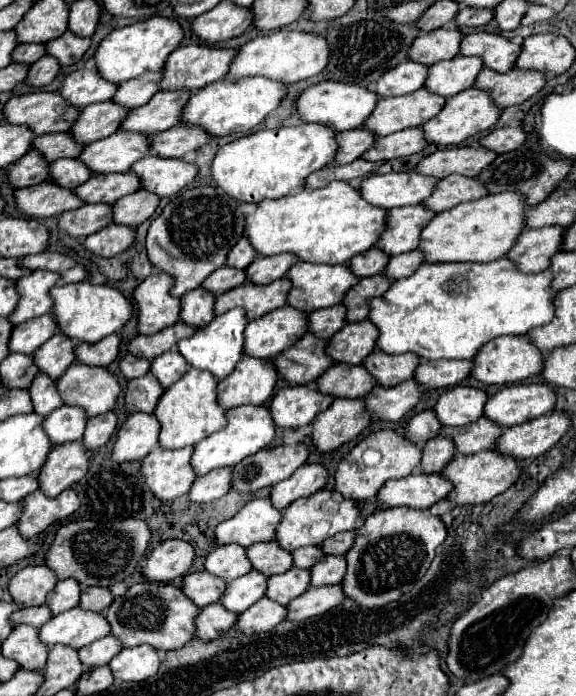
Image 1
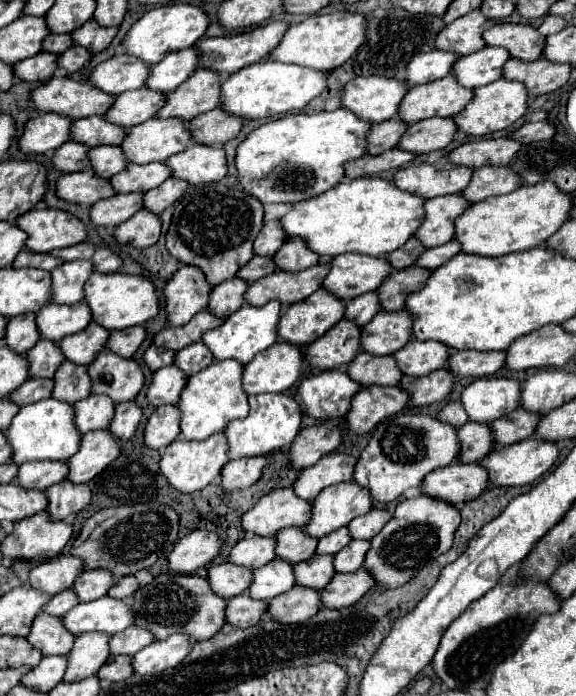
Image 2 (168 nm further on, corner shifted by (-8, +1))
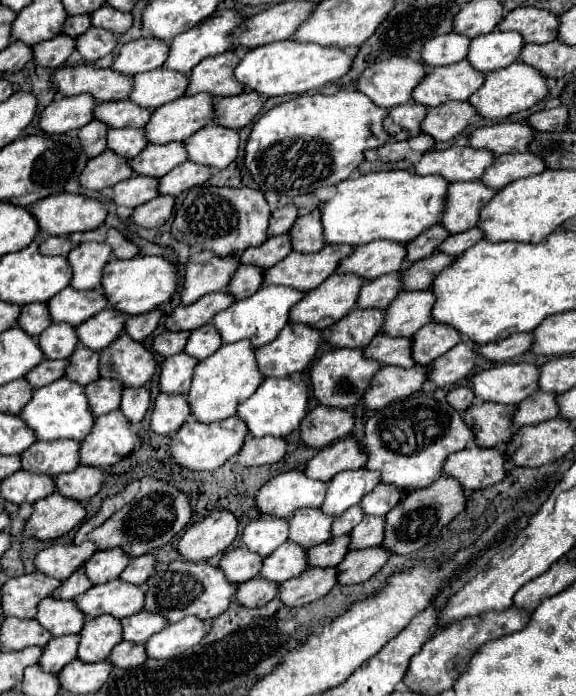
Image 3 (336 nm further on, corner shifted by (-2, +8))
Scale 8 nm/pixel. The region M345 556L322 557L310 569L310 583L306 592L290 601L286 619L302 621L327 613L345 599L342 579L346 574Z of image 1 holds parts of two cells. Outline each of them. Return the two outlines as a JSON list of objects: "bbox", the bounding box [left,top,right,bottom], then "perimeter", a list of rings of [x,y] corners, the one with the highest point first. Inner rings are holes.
[{"bbox":[309,556,346,588],"perimeter":[[[326,556],[322,557],[310,569],[309,587],[319,588],[322,586],[334,586],[341,584],[346,574],[345,556]]]},{"bbox":[286,584,345,622],"perimeter":[[[341,584],[319,588],[309,587],[301,596],[286,605],[286,619],[298,622],[321,616],[340,605],[344,599],[345,594]]]}]

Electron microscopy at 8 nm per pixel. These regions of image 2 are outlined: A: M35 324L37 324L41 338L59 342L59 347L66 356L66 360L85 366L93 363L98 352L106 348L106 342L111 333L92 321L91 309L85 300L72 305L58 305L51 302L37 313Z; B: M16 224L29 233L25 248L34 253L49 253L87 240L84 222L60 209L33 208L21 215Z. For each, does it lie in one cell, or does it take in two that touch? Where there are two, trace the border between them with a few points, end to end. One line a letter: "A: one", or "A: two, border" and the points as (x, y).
A: two, border (91, 321), (81, 330), (65, 336), (59, 342)
B: one

